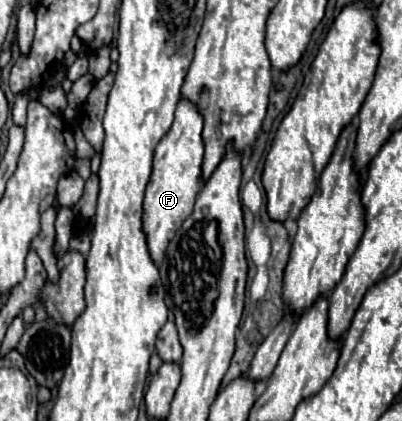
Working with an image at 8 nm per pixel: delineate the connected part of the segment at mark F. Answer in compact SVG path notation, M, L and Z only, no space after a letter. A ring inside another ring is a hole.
M181 100L175 110L175 122L153 152L153 172L143 200L143 234L147 238L149 256L159 264L165 256L169 240L177 234L185 218L193 212L195 198L203 188L201 182L203 142L201 142L201 114L191 102Z

